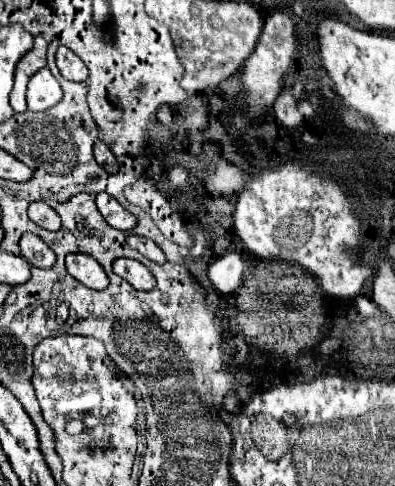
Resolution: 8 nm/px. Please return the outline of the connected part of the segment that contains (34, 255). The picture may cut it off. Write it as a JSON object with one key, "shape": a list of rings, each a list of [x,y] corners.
{"shape":[[[24,234],[20,240],[22,258],[36,268],[52,268],[56,264],[56,254],[34,234]]]}

